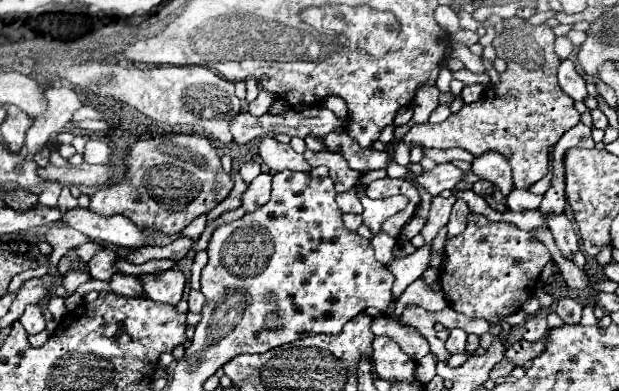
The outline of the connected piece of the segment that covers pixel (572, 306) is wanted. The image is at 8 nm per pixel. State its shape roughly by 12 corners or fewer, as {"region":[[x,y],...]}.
{"region":[[561,298],[556,313],[565,324],[578,324],[583,306]]}

